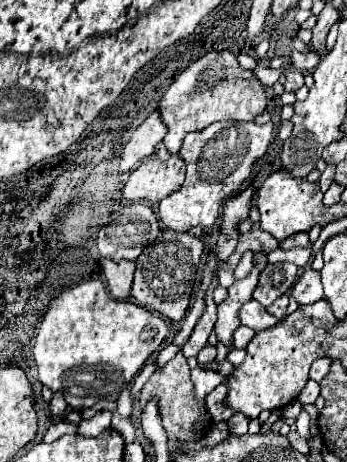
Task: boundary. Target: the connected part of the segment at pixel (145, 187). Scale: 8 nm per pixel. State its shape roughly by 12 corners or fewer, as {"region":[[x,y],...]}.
{"region":[[151,156],[129,174],[127,200],[157,204],[183,184],[185,164]]}

